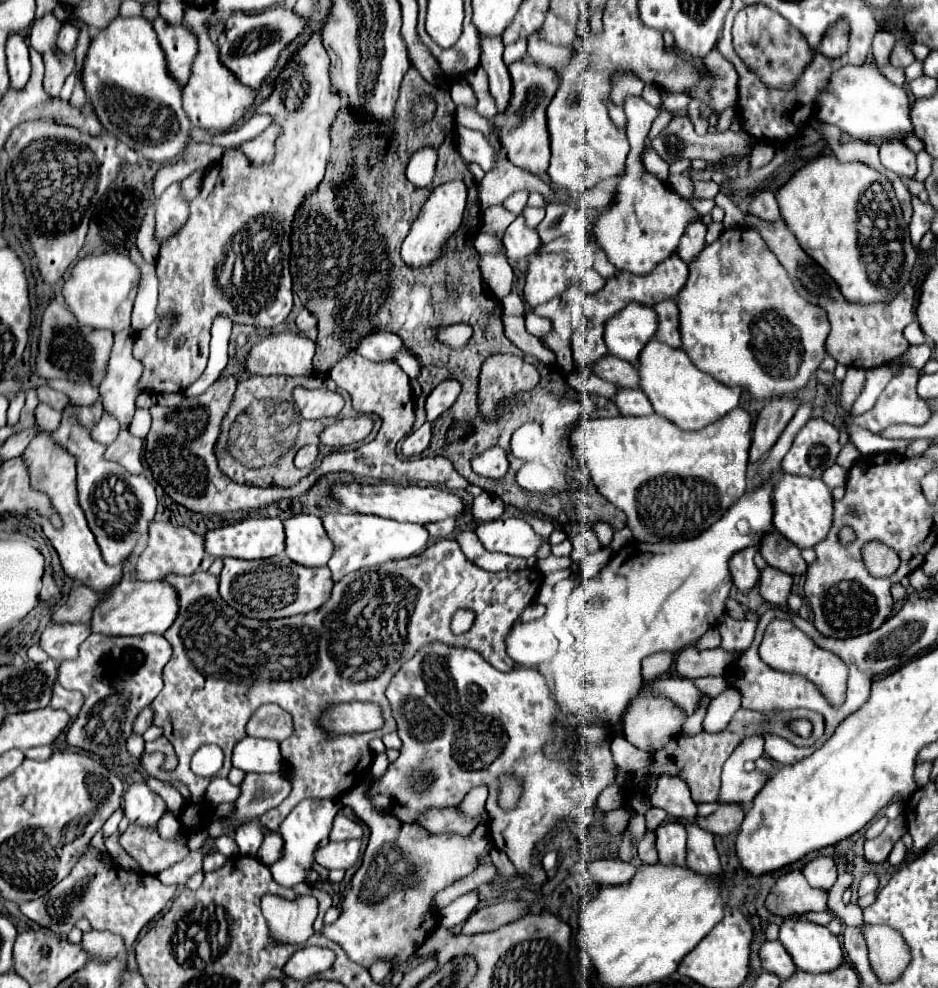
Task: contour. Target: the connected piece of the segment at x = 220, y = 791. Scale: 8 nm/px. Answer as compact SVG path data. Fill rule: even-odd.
M213 779L211 781L211 789L207 791L207 801L211 805L217 805L217 803L223 803L223 801L229 801L233 803L235 799L239 797L239 787L231 785L229 779Z

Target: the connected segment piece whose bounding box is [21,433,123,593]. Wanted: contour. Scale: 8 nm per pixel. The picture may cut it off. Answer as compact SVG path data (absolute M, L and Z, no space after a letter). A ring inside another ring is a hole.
M41 433L31 441L31 445L27 445L21 459L27 465L31 485L35 485L35 489L39 489L41 493L47 493L53 511L63 521L63 525L57 529L55 525L51 525L51 519L47 515L41 515L37 509L27 509L27 517L35 525L41 525L45 537L51 541L51 545L59 553L59 559L61 559L61 565L63 565L63 571L67 573L67 577L71 577L71 579L79 581L81 585L87 585L89 589L95 589L99 593L107 591L109 587L115 587L123 579L123 567L121 565L111 567L103 561L99 545L97 545L91 529L87 527L87 521L85 521L85 515L83 515L83 509L79 505L79 497L77 497L75 457L69 455L67 451L59 449L49 439L49 433Z

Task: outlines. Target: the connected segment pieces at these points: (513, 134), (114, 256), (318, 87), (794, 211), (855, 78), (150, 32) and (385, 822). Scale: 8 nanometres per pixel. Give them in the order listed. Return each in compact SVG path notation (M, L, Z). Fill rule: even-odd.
M525 59L511 63L509 71L513 79L513 99L507 113L503 113L503 117L495 117L493 121L499 127L499 139L511 163L535 175L541 175L547 171L551 157L551 141L547 133L547 105L551 103L551 97L555 97L555 89L559 89L559 75L553 69Z
M91 253L91 255L83 257L81 261L77 261L77 265L71 269L71 275L69 275L69 279L65 281L65 285L63 285L63 297L65 297L65 303L67 303L69 311L75 315L75 319L77 319L81 325L87 325L87 327L93 327L93 329L109 329L109 331L114 334L115 340L115 335L133 331L131 326L131 307L133 307L133 301L135 301L135 295L137 295L137 283L139 283L139 269L137 269L137 265L131 263L131 259L129 259L127 255L121 255L121 253Z
M311 33L309 39L299 47L299 51L287 61L279 73L273 93L255 109L259 115L271 115L273 125L279 125L279 137L275 141L275 161L271 165L251 165L239 149L225 149L221 163L217 163L203 179L199 195L191 201L191 215L183 231L161 245L157 257L157 277L159 277L159 305L157 319L135 333L133 357L141 361L143 373L139 379L139 389L145 393L183 393L191 383L195 383L209 355L209 329L217 313L225 311L233 323L257 325L257 329L267 331L283 323L291 311L291 273L289 273L289 237L291 221L297 213L303 197L317 189L325 175L327 155L329 155L329 127L335 113L341 107L341 97L331 89L331 57L321 43L321 33ZM165 315L175 315L177 323L171 325L167 339L159 339L159 321Z
M819 157L811 163L807 163L803 169L799 169L779 191L777 191L777 201L781 209L781 217L787 223L787 227L795 233L799 239L799 245L805 249L807 255L811 255L829 275L831 279L839 285L839 291L847 301L855 303L875 303L875 301L891 301L899 289L903 289L905 283L909 283L911 269L919 263L919 245L911 243L909 239L909 225L903 219L899 201L895 197L895 191L889 181L883 181L883 189L867 189L867 185L873 185L875 181L883 181L883 175L877 173L871 167L865 167L861 163L839 163L835 157ZM859 197L883 197L883 219L877 215L873 221L869 213L861 215L857 211Z
M869 63L861 67L845 65L841 71L837 71L835 77L831 77L827 91L819 97L819 109L817 109L817 117L823 123L837 125L853 139L869 139L869 141L901 139L907 133L913 133L909 113L911 113L911 103L907 91L887 81L887 77L883 77L877 67L869 67Z
M117 15L101 29L85 53L79 81L95 105L101 125L119 141L155 163L165 163L183 153L189 143L191 121L181 107L181 89L165 67L155 29L145 17Z
M363 781L341 797L341 803L351 807L369 825L371 839L363 863L351 879L353 883L343 899L339 919L323 927L321 933L339 943L347 957L365 969L375 961L389 961L393 969L399 969L437 929L439 915L433 911L435 893L469 875L483 857L489 857L493 845L487 827L477 827L467 837L457 833L427 833L417 823L399 823L395 817L387 817L387 813L375 813L371 801L363 797L367 785L371 783Z

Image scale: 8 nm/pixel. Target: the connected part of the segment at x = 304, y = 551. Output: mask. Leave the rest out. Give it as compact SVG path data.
M301 513L283 521L285 527L285 553L291 561L305 567L327 565L333 543L329 541L321 519L317 515Z

